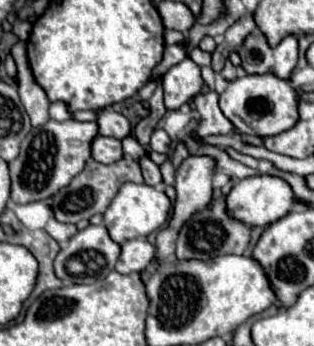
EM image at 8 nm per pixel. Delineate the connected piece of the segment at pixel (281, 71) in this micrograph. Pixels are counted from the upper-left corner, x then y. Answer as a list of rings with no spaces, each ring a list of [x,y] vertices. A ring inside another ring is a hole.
[[[252,32],[242,42],[238,54],[248,74],[274,72],[280,78],[290,78],[298,62],[298,40],[296,36],[286,36],[276,48],[270,48],[262,32]]]

